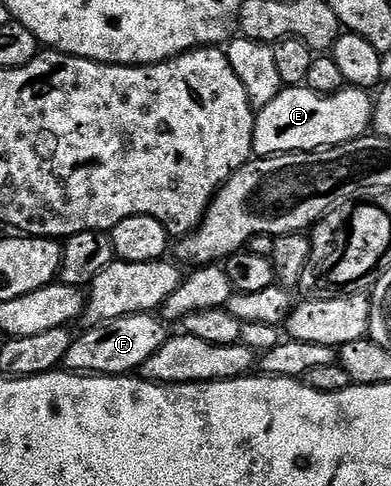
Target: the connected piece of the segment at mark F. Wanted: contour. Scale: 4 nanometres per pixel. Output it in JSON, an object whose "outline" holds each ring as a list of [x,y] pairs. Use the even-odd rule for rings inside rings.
{"outline":[[[154,312],[130,313],[109,319],[100,325],[84,328],[84,333],[74,338],[63,360],[62,368],[73,373],[117,377],[131,375],[142,368],[145,359],[167,342],[168,326]]]}

